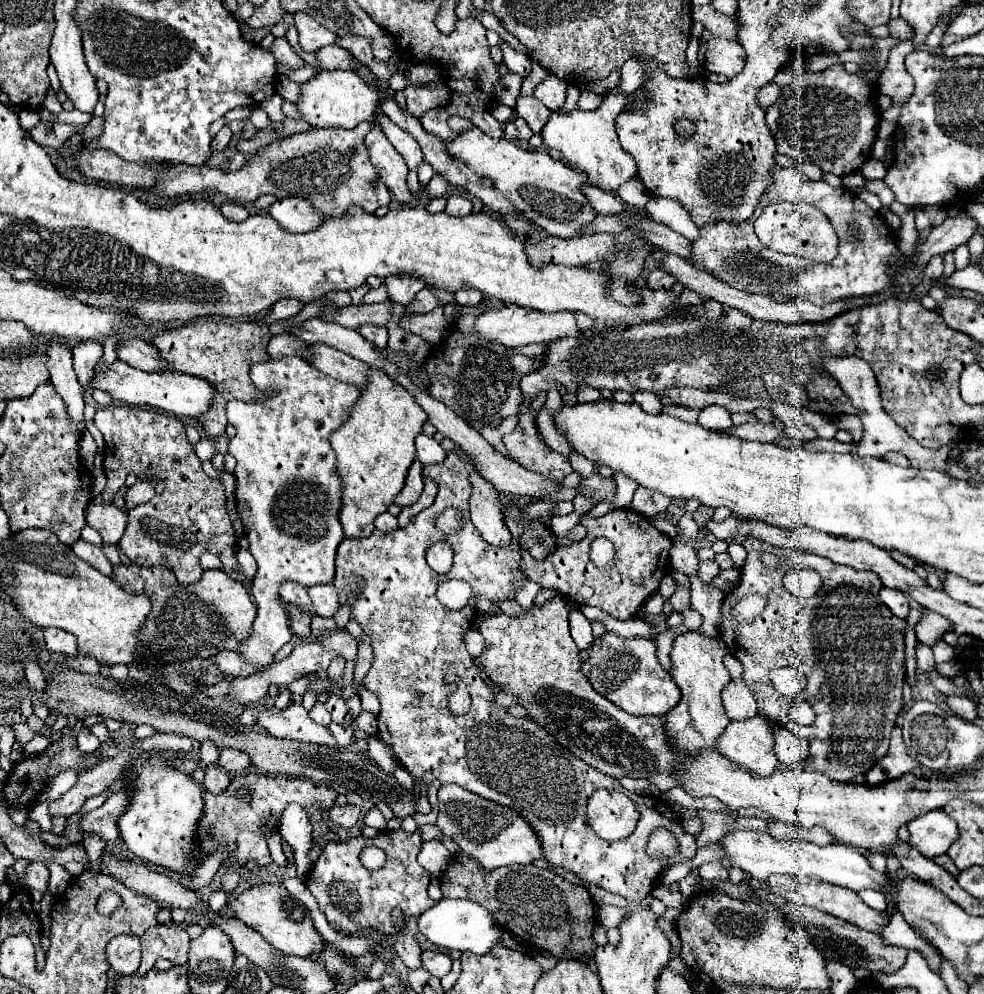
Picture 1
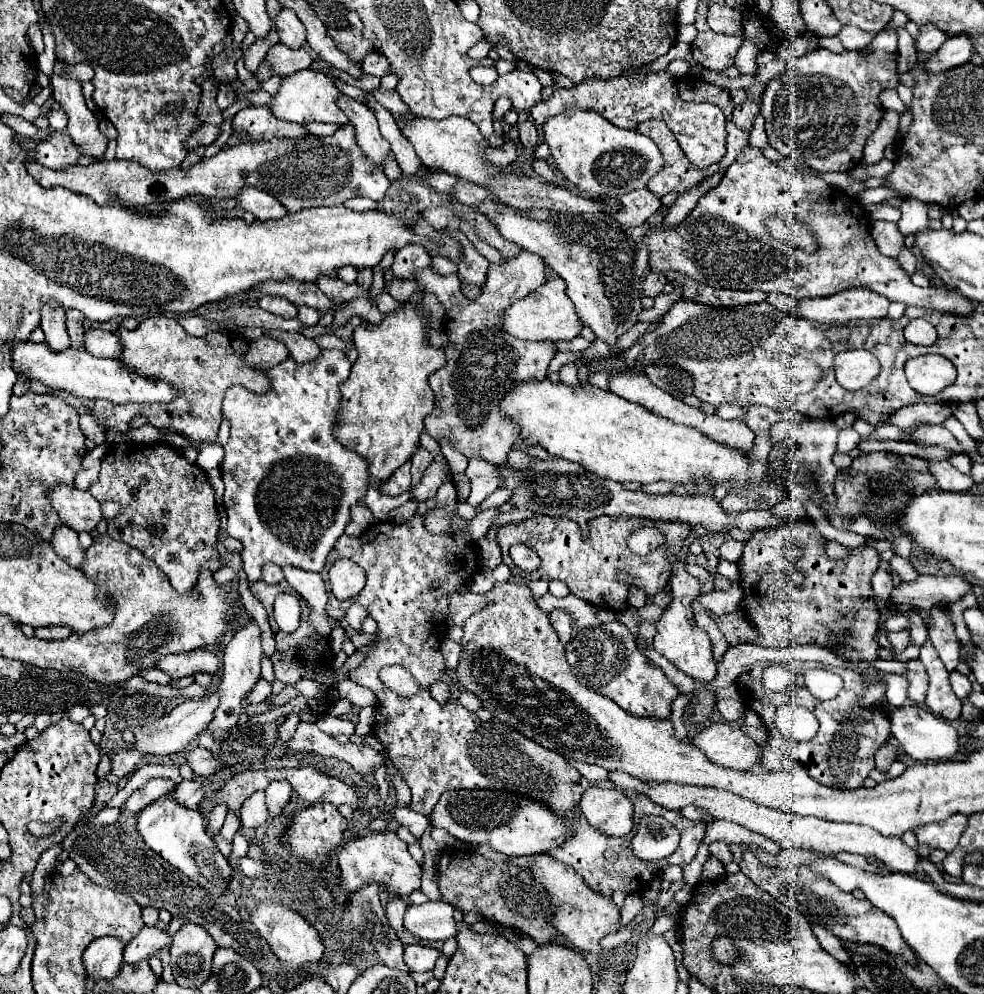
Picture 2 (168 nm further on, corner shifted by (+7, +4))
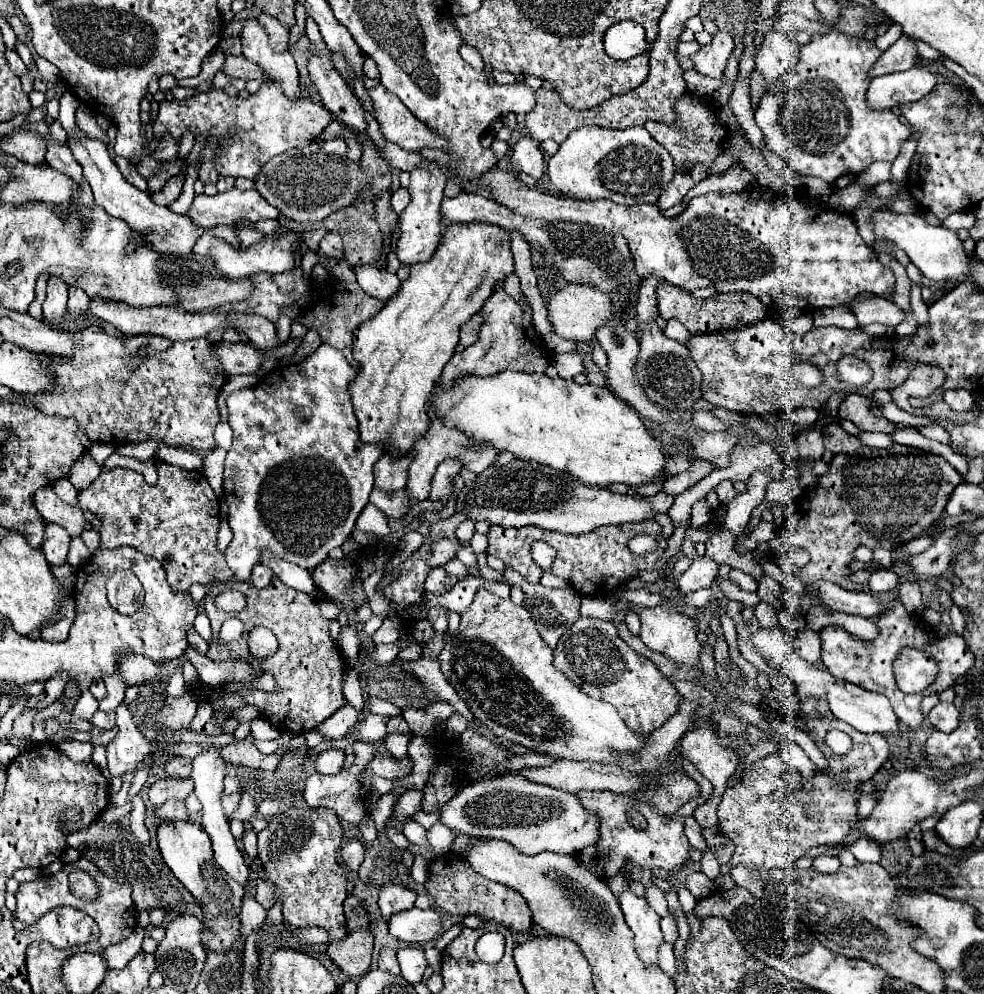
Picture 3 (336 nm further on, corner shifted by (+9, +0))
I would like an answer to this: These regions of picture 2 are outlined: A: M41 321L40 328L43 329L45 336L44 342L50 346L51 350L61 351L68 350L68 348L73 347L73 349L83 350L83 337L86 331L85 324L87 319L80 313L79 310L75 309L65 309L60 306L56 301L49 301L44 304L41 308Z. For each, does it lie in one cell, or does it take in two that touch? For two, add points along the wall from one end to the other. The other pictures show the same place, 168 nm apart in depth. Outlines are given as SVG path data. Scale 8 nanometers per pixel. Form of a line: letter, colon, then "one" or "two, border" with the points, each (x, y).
A: two, border (66, 309), (65, 322), (71, 346)

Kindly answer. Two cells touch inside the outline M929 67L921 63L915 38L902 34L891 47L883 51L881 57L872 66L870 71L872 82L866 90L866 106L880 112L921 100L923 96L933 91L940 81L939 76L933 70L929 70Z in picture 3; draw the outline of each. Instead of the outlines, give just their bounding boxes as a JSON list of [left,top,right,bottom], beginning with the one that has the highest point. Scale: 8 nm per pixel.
[[870,34,921,76],[866,63,940,112]]

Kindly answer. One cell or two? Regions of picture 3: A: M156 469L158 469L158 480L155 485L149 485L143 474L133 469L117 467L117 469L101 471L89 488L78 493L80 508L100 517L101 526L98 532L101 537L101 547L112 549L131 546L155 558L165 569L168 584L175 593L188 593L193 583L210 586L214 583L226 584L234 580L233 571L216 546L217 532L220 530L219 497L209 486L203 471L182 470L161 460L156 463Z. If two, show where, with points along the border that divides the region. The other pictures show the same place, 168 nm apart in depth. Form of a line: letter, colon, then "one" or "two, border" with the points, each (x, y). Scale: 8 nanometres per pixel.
A: one

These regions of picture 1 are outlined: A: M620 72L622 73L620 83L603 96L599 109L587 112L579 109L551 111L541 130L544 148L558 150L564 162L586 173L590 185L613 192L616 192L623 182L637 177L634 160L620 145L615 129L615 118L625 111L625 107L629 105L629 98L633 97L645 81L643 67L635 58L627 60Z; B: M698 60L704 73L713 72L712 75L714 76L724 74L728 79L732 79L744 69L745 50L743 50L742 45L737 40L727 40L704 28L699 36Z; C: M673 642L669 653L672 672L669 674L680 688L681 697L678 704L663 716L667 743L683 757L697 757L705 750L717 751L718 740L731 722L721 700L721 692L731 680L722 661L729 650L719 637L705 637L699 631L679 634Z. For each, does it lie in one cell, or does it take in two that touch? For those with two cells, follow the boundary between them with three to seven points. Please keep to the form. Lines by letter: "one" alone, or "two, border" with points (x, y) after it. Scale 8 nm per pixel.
A: one
B: one
C: one

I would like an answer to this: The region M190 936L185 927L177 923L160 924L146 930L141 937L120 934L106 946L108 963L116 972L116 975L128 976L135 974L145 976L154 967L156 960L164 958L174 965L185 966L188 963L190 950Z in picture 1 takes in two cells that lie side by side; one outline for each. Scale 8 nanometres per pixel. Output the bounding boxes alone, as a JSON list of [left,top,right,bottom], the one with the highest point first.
[[135,923,191,976],[106,934,142,976]]

